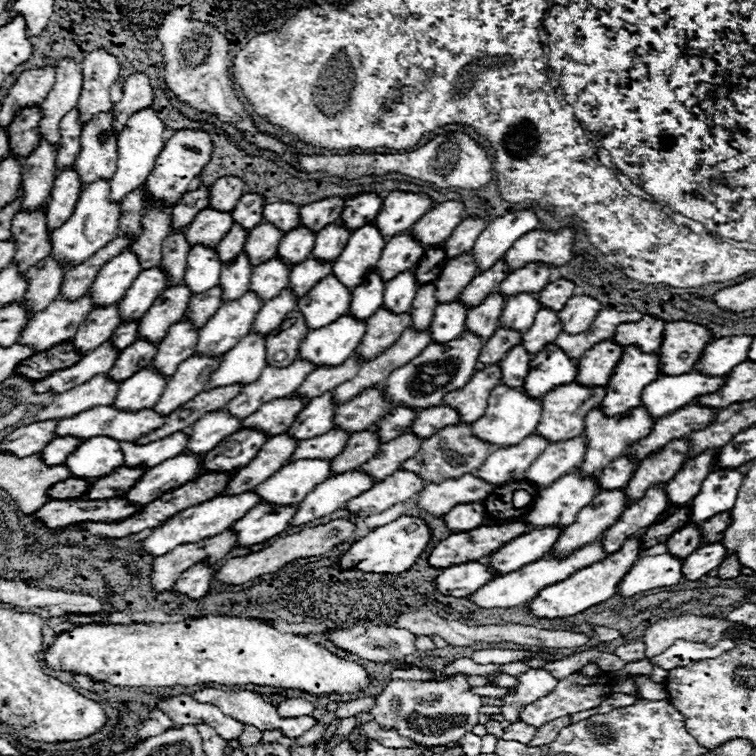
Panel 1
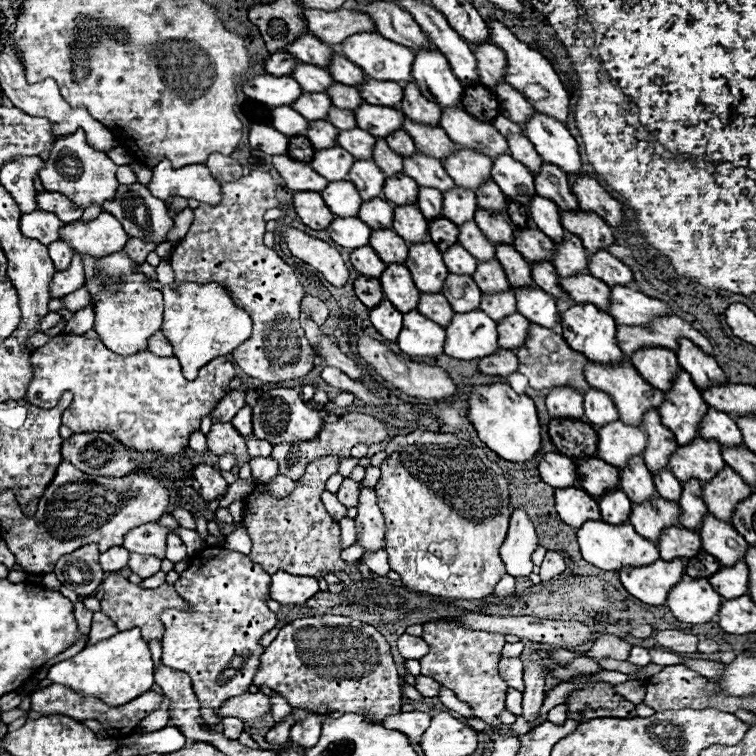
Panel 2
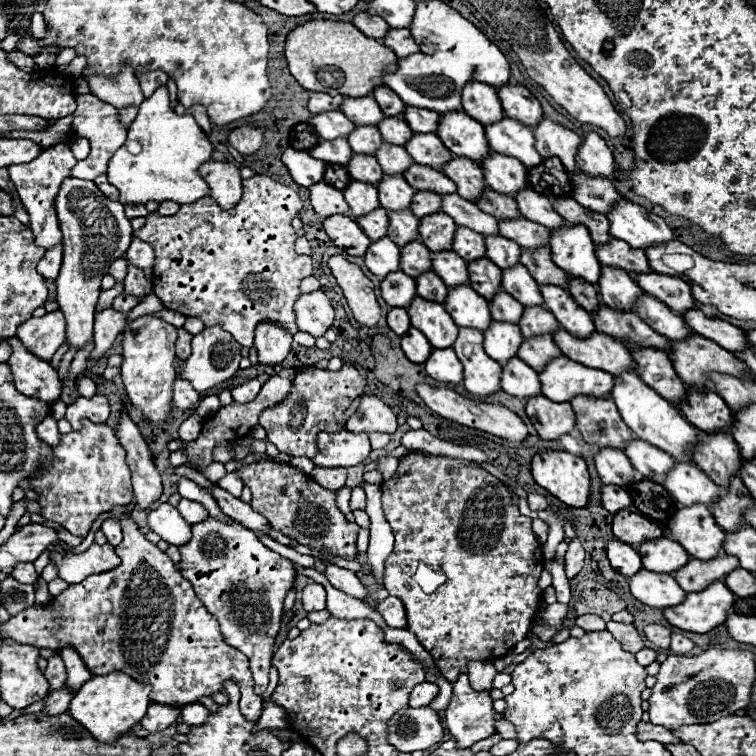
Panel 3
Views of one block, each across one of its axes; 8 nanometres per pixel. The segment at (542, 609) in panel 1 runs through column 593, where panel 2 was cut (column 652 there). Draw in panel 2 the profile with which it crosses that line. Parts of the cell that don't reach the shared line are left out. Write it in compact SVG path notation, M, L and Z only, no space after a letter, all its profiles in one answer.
M656 560L652 566L640 566L640 570L620 570L624 588L650 606L666 604L668 592L682 580L682 576L682 560Z

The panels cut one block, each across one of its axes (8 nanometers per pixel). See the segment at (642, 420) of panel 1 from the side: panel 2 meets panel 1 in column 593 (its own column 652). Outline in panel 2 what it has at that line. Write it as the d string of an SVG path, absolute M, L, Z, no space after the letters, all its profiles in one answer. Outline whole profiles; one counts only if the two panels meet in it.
M652 410L644 416L644 432L648 434L648 446L644 450L646 466L652 474L658 474L660 470L666 470L668 458L678 448L678 442L674 434L662 424L658 410Z

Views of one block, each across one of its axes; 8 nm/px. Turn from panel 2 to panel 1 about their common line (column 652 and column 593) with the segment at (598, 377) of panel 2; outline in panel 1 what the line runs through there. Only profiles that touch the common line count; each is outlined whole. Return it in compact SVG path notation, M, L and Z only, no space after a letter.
M564 384L540 398L542 402L542 416L536 434L546 438L550 444L562 442L562 440L572 440L584 432L584 416L598 408L600 402L604 400L604 388L602 386L582 386L582 384Z

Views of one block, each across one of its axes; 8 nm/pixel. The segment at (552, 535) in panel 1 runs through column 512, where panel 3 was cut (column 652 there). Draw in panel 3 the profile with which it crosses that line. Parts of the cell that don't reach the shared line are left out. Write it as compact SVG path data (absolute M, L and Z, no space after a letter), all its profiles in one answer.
M658 538L656 542L644 542L644 546L636 546L642 566L652 572L676 572L684 564L688 564L690 556L686 550L668 538Z

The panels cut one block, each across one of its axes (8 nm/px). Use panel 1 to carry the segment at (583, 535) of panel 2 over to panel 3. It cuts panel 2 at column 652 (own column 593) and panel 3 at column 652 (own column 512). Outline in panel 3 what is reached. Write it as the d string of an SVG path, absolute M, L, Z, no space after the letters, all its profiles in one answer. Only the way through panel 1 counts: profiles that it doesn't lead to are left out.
M644 568L630 578L630 592L636 600L652 608L676 606L686 596L670 574L648 574Z

